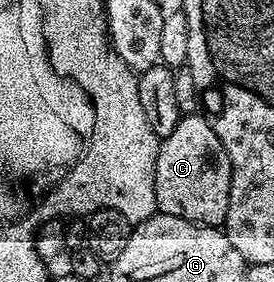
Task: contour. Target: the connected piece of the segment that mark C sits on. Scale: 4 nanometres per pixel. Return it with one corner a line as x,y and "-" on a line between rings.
203,114
183,116
174,133
163,139
156,158
156,206
159,214
182,217
201,227
220,227
226,217
232,166
218,133
210,129

